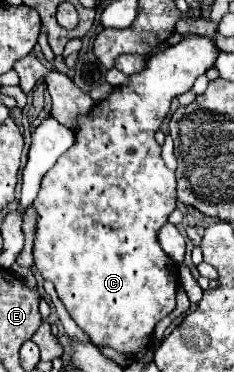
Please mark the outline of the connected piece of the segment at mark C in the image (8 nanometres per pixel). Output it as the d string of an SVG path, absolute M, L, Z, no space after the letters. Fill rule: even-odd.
M198 35L184 37L178 45L152 53L140 73L130 75L126 85L114 87L88 115L76 119L72 125L74 145L42 177L38 197L32 201L36 211L34 265L44 279L54 283L70 317L98 347L112 347L126 355L146 349L154 325L176 307L178 265L170 263L170 257L158 243L160 227L176 209L176 177L164 165L154 133L162 127L172 99L190 91L196 77L206 73L216 57L218 49L212 39Z

